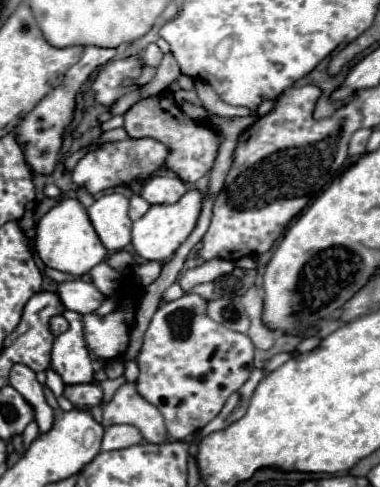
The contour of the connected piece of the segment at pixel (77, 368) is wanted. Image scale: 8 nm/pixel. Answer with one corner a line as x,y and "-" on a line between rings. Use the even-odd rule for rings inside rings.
66,310
64,318
70,322
70,328
66,332
62,332
51,350
50,366
58,374
60,374
65,385
86,384
94,380
94,372
102,370
106,366
106,360
98,358
96,354
92,354
84,342
84,324
82,324
82,314

